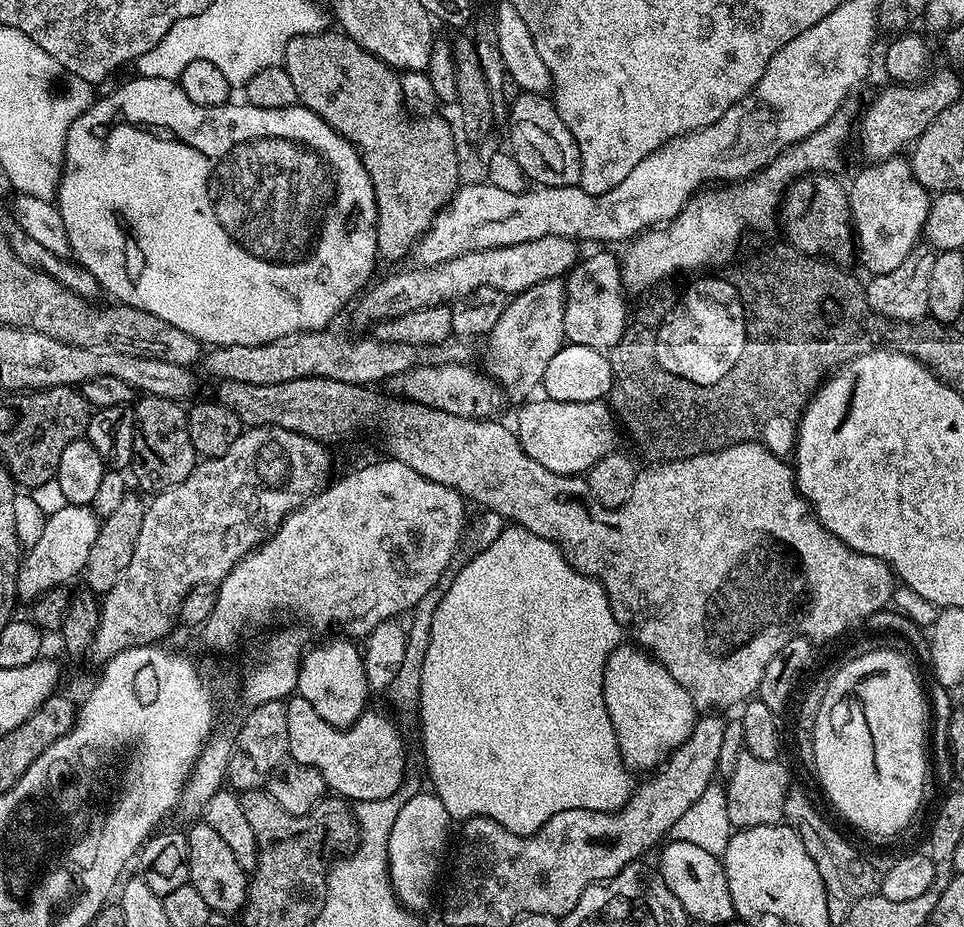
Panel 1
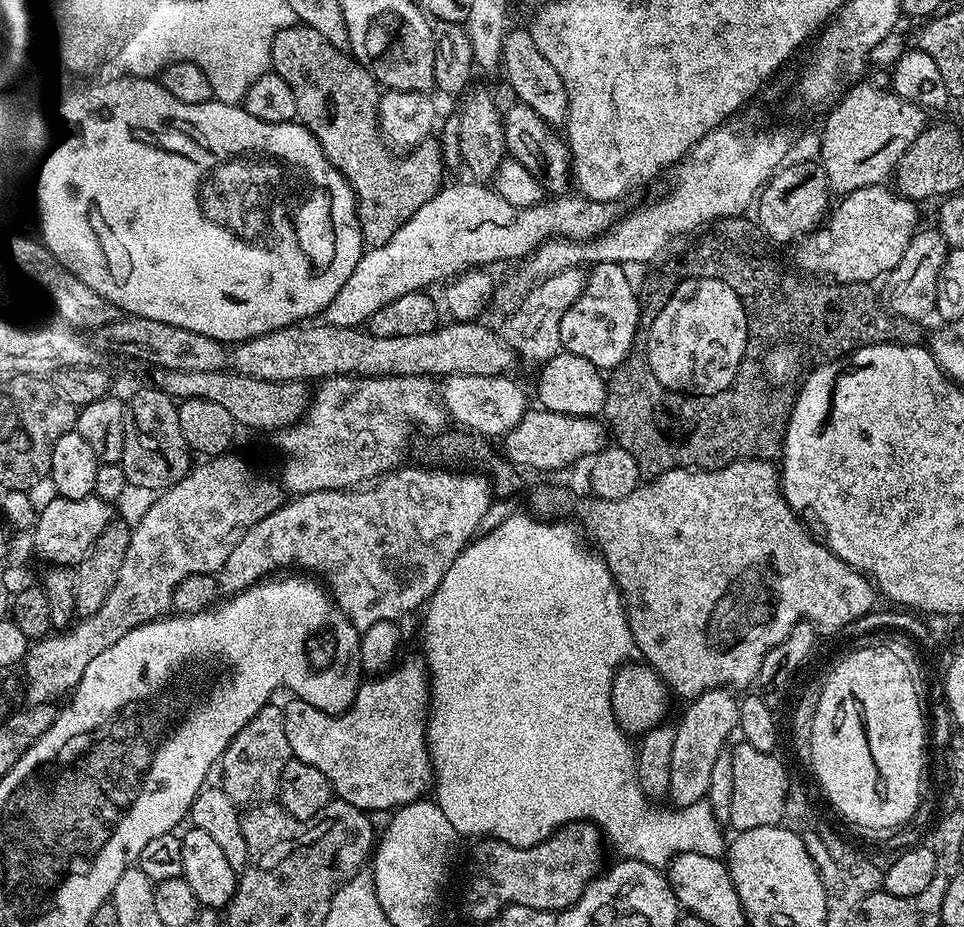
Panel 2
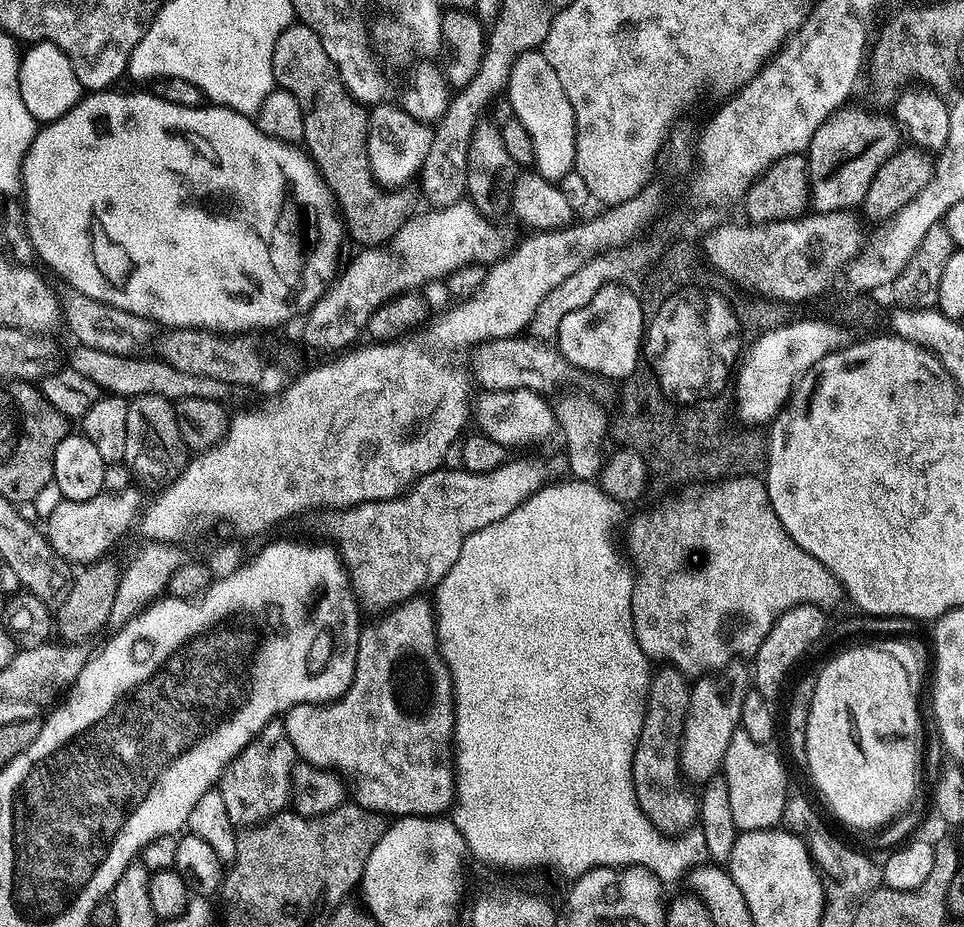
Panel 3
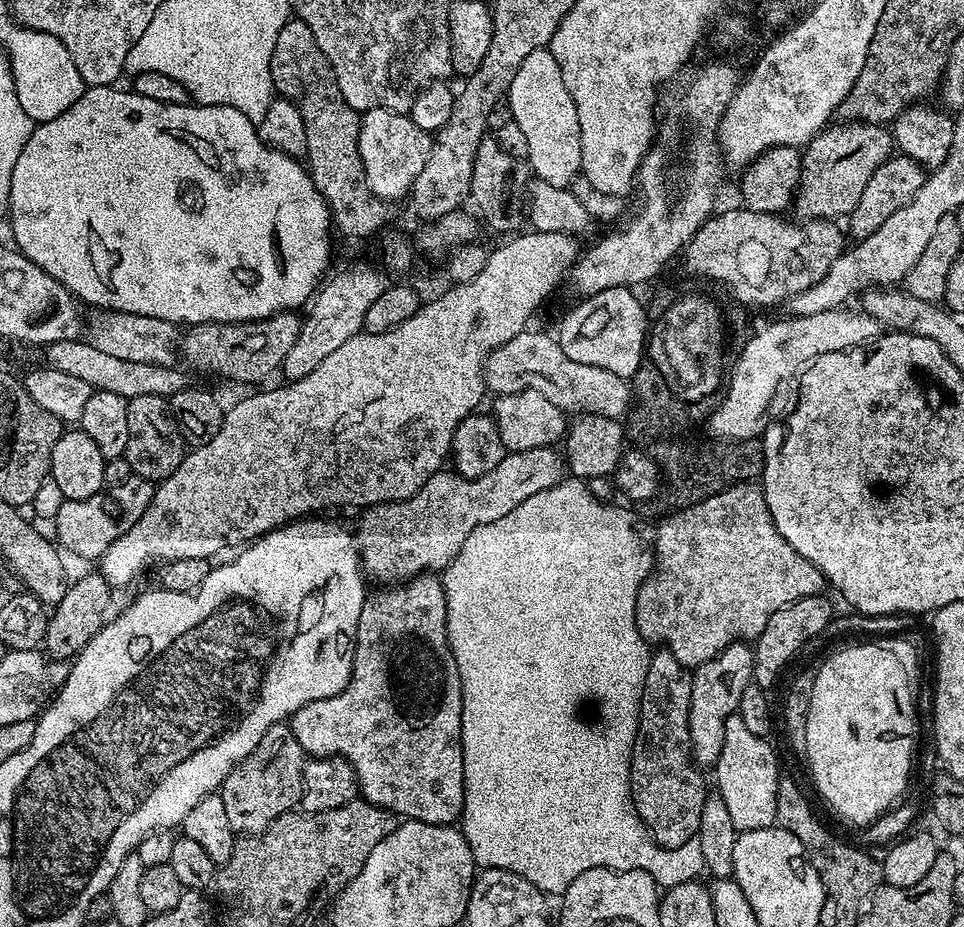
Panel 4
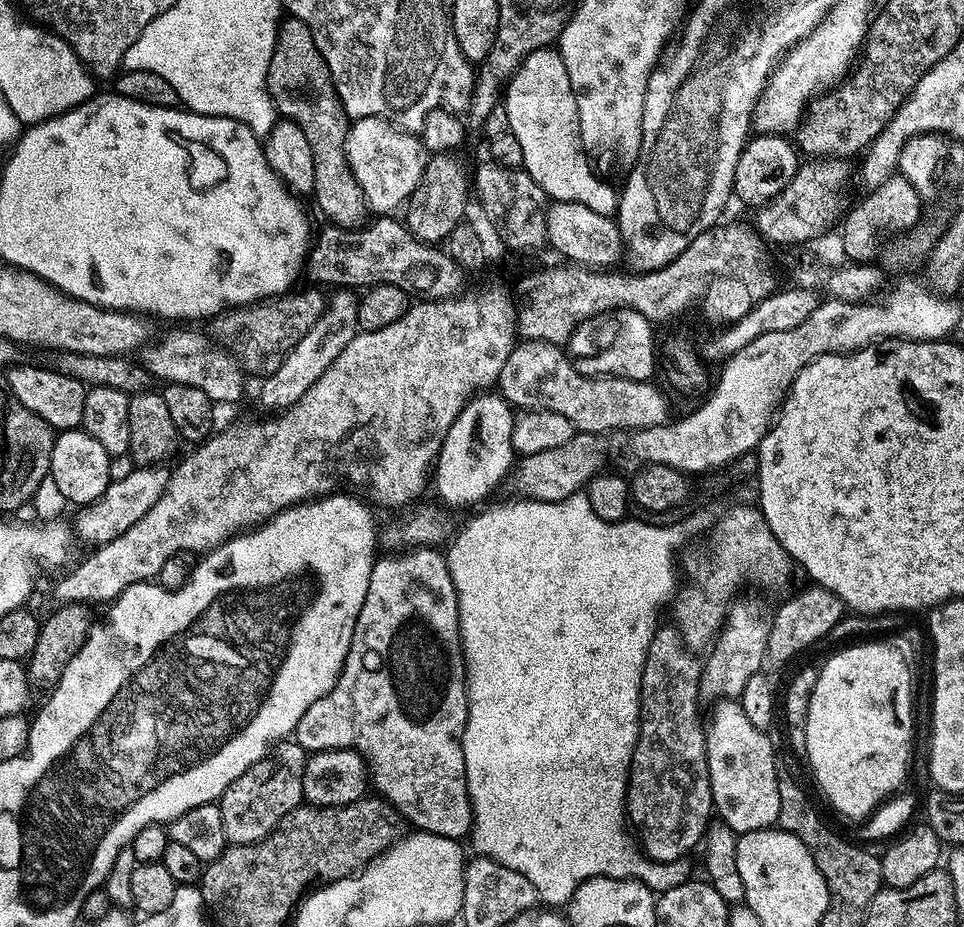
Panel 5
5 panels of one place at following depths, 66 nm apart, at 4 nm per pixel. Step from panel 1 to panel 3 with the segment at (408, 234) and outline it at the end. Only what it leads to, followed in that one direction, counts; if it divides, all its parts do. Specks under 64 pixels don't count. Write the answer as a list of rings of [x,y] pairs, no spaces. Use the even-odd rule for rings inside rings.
[[[293,22],[293,24],[286,30],[282,30],[282,34],[278,34],[278,42],[274,42],[274,58],[272,59],[272,79],[279,87],[284,88],[290,94],[294,94],[294,98],[298,98],[298,106],[304,112],[304,138],[303,143],[306,145],[308,154],[316,162],[316,167],[319,168],[320,173],[323,174],[325,182],[328,184],[328,188],[331,189],[336,195],[338,207],[344,217],[346,225],[346,232],[349,237],[352,236],[360,243],[361,249],[375,248],[377,246],[387,245],[388,241],[396,235],[396,231],[404,225],[407,220],[413,215],[414,209],[412,209],[412,196],[408,192],[392,192],[396,190],[389,190],[387,187],[381,185],[380,181],[373,178],[372,167],[368,161],[368,114],[369,109],[365,107],[359,100],[348,92],[348,87],[344,84],[342,78],[334,62],[330,60],[330,54],[326,54],[326,50],[322,50],[322,42],[318,38],[318,34],[314,34],[314,30],[310,30],[310,26],[301,24],[299,22]]]

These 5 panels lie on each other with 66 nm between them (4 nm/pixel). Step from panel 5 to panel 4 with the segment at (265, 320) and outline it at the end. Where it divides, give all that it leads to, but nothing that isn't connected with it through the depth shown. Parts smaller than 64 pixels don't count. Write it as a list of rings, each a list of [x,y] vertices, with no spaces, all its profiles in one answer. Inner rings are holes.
[[[291,311],[265,320],[249,320],[247,324],[193,324],[183,329],[178,352],[200,372],[213,372],[240,384],[256,384],[283,365],[290,346],[298,338],[301,323],[301,317]]]

